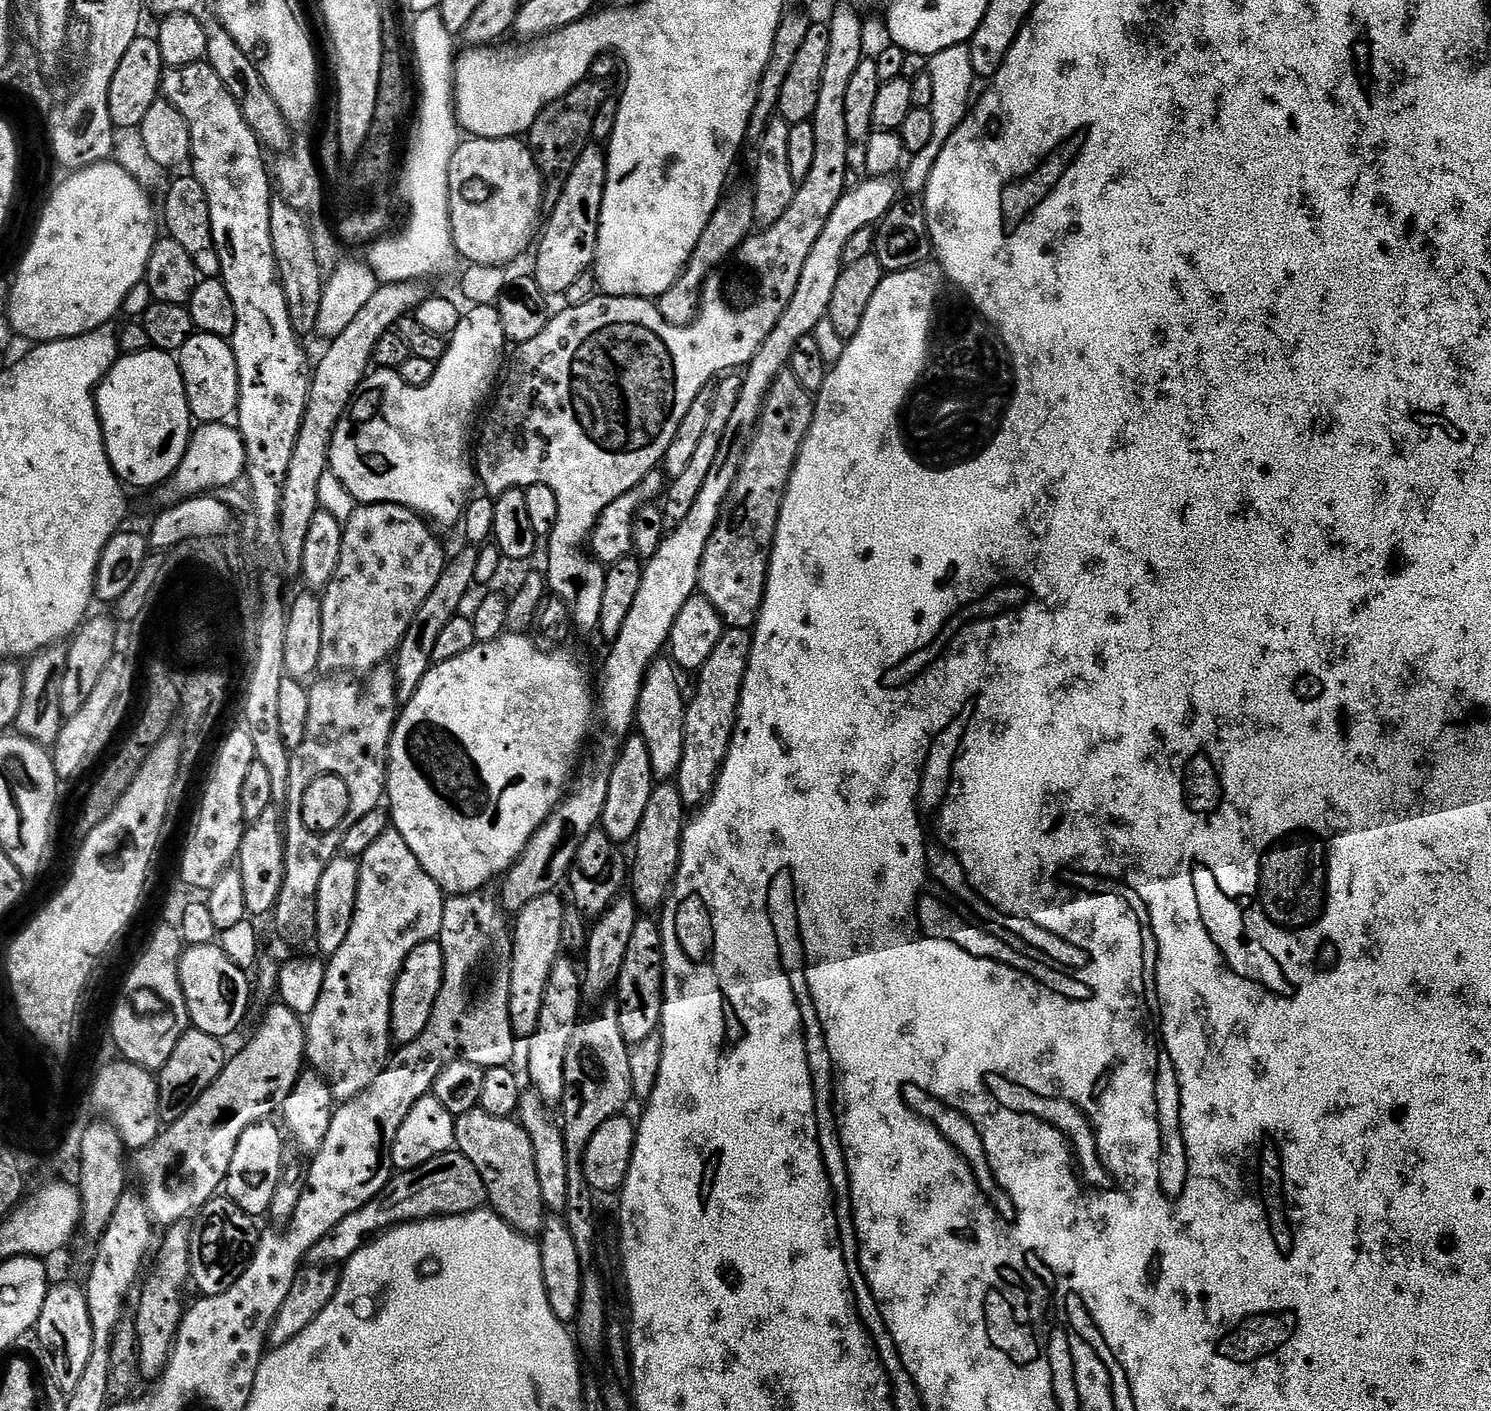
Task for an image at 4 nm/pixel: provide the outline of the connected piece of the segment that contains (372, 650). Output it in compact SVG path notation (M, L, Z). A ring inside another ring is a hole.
M360 504L344 524L342 554L338 554L338 570L323 589L322 654L320 668L328 674L360 674L385 663L404 641L410 622L418 614L422 602L430 598L430 590L438 586L446 563L444 548L431 532L429 521L419 512L400 504Z

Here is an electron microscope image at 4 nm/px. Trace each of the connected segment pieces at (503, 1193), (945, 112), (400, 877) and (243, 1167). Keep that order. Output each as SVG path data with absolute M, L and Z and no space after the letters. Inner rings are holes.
M482 1107L475 1108L470 1110L470 1114L456 1117L456 1148L466 1158L470 1158L470 1162L474 1162L474 1170L482 1174L491 1211L503 1218L505 1225L519 1235L539 1237L544 1231L546 1209L542 1186L538 1186L534 1146L524 1125L512 1118L495 1117Z
M968 44L950 46L950 50L942 50L934 54L928 61L928 80L932 83L932 101L930 107L934 118L934 138L930 140L930 146L926 150L915 153L907 161L903 169L904 188L908 192L923 193L930 182L930 174L934 170L934 162L938 162L938 154L946 146L946 142L958 130L961 122L968 119L970 115L970 105L973 103L972 83L977 83L978 77L974 66L970 62L970 50Z
M390 830L358 860L358 898L346 942L327 961L317 1005L306 1020L306 1060L324 1073L337 1101L353 1100L382 1074L390 1059L392 991L414 946L436 940L442 930L446 893L426 874L422 862L406 846L406 838Z
M261 1122L250 1126L238 1146L234 1146L234 1158L230 1158L230 1170L226 1181L228 1199L238 1205L247 1216L260 1218L267 1213L272 1199L281 1191L280 1171L284 1168L284 1140L272 1122ZM228 1188L228 1189L227 1189Z

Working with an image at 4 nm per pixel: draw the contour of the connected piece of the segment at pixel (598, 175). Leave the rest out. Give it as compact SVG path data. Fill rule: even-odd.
M589 143L586 150L574 162L574 170L570 170L570 178L564 183L562 198L558 198L558 206L547 217L548 225L544 228L544 237L540 240L540 249L536 252L536 272L534 278L538 286L549 297L563 297L582 278L584 272L589 271L596 263L596 247L598 246L598 226L602 214L602 198L604 187L608 181L608 158L605 149L599 143Z

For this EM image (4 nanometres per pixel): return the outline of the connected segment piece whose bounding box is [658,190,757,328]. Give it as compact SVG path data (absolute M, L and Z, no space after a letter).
M729 191L724 199L720 201L719 206L714 210L714 214L710 218L706 230L702 230L702 238L698 238L696 253L688 261L687 268L676 279L674 286L670 286L670 290L664 292L664 295L659 297L658 307L660 313L662 314L662 318L666 318L666 322L670 322L670 326L689 328L695 323L697 316L700 315L702 297L705 295L706 285L713 275L711 272L719 264L726 263L725 265L727 265L735 257L738 249L744 245L744 241L753 235L756 227L755 191Z

